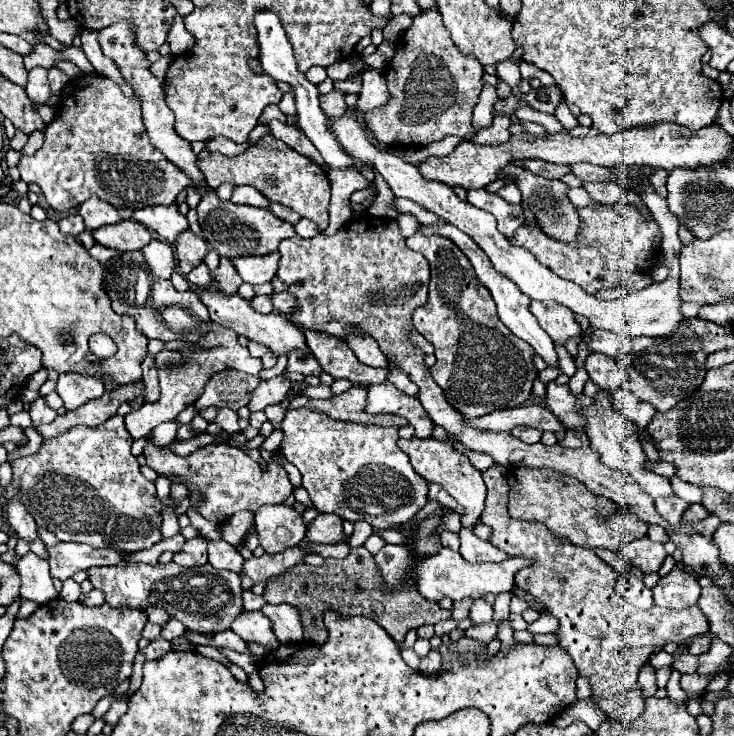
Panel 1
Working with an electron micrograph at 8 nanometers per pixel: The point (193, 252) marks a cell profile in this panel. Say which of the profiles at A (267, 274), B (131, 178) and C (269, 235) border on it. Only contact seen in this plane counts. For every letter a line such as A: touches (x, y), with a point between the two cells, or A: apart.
A: apart
B: apart
C: touches (206, 242)

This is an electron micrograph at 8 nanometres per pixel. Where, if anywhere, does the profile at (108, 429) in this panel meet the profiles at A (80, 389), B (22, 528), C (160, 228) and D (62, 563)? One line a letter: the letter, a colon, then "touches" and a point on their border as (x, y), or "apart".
A: apart
B: touches (24, 504)
C: apart
D: touches (93, 547)

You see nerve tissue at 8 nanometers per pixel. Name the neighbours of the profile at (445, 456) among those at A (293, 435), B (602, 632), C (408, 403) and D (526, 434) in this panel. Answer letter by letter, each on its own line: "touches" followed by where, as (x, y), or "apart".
A: touches (410, 463)
B: touches (486, 494)
C: touches (423, 438)
D: apart

